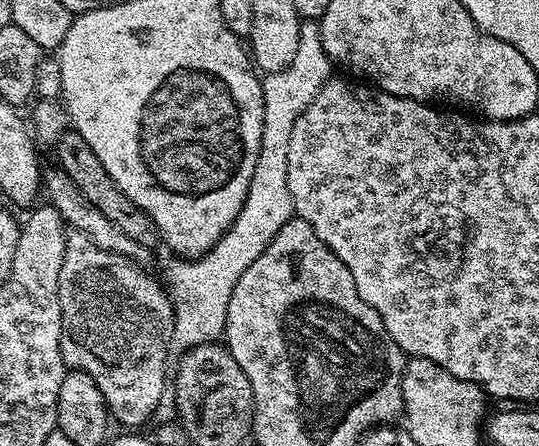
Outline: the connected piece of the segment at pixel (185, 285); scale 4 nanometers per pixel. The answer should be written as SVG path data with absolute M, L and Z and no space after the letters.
M316 21L301 23L298 51L294 59L281 71L270 73L262 81L263 136L253 179L247 192L247 200L235 216L231 228L206 254L188 260L173 260L169 266L167 293L173 303L173 333L171 346L174 351L184 352L205 342L216 343L225 332L227 304L239 276L255 264L255 256L275 240L275 232L293 219L293 201L287 188L287 151L291 148L291 131L295 120L311 104L324 82L334 73L334 63L329 61L323 48L321 28Z

